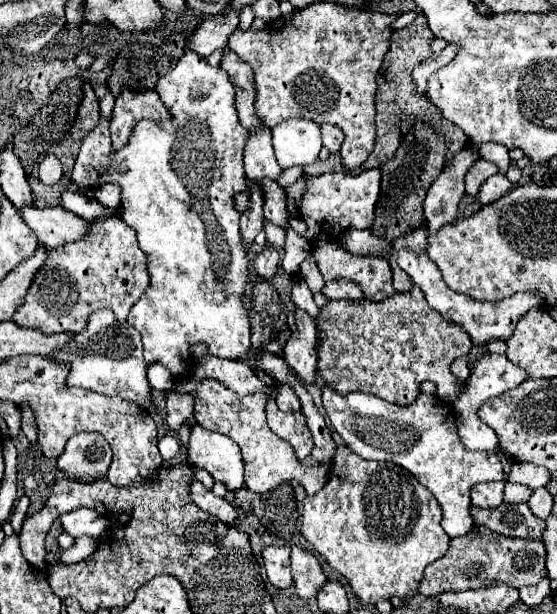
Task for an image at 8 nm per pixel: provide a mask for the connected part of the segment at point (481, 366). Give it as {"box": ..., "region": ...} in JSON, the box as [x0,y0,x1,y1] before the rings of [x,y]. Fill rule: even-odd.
{"box":[453,353,527,451],"region":[[[483,353],[475,365],[471,367],[471,375],[465,381],[465,389],[457,395],[457,401],[453,401],[453,411],[457,417],[457,433],[461,443],[465,445],[465,449],[469,451],[495,451],[497,447],[497,435],[495,431],[485,425],[479,419],[479,409],[481,405],[485,405],[485,401],[503,395],[507,389],[513,389],[515,385],[519,385],[521,381],[525,381],[527,375],[523,369],[519,369],[517,365],[513,365],[505,355],[491,355],[491,353]]]}

